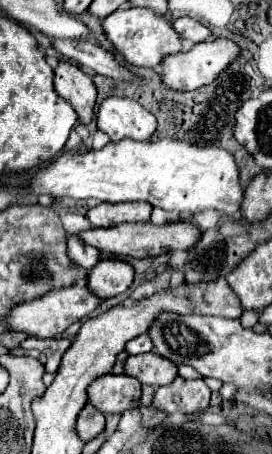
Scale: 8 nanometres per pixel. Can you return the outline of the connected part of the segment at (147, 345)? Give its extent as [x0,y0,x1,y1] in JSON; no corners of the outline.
[124,334,152,354]

